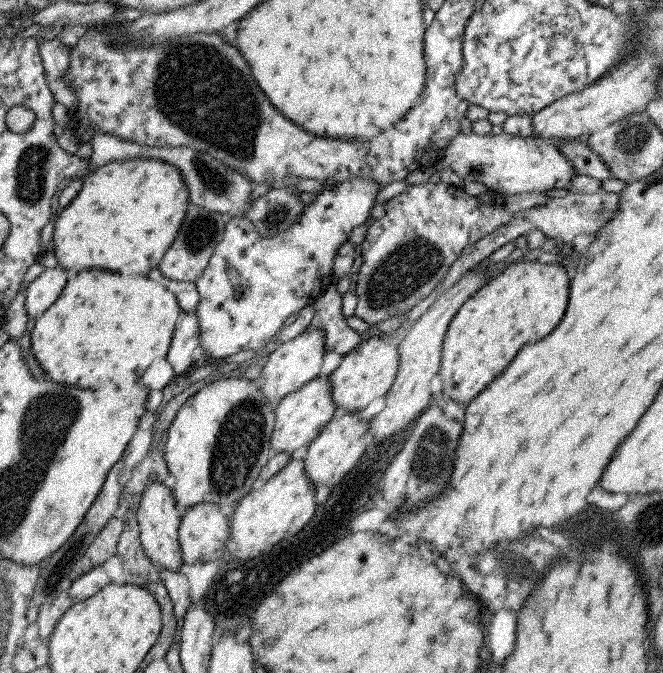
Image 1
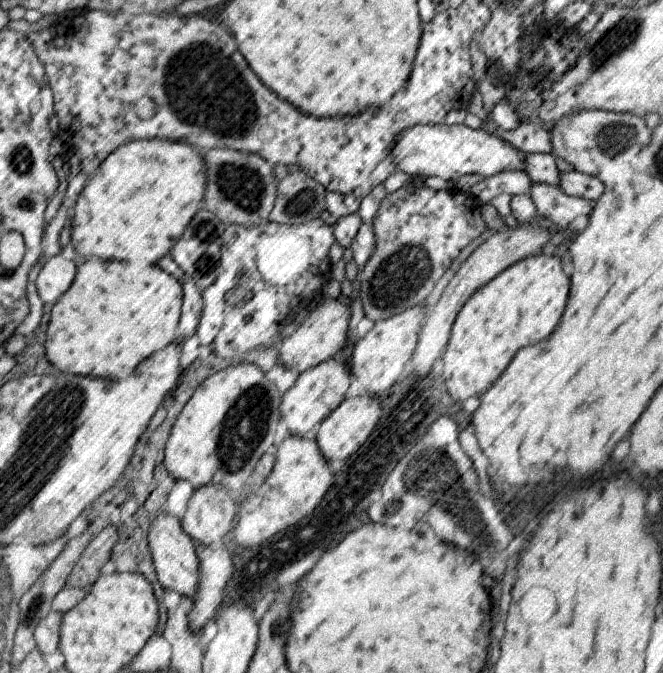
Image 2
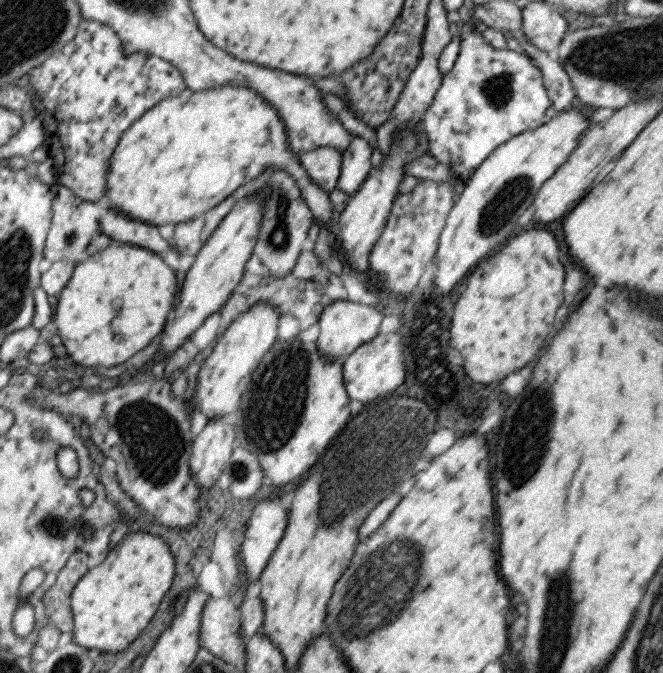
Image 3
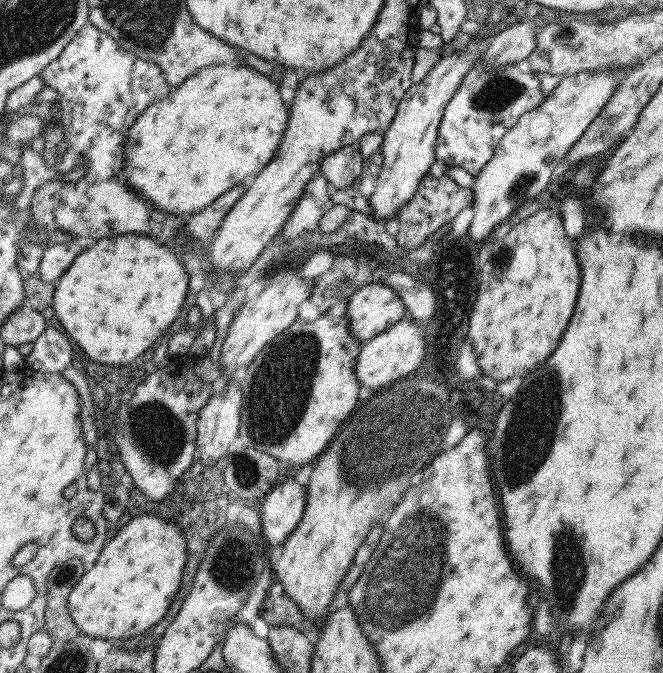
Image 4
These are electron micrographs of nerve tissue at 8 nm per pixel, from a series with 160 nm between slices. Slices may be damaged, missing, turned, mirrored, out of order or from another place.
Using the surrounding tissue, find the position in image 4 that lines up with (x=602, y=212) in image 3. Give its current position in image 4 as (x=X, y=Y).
(x=604, y=194)

